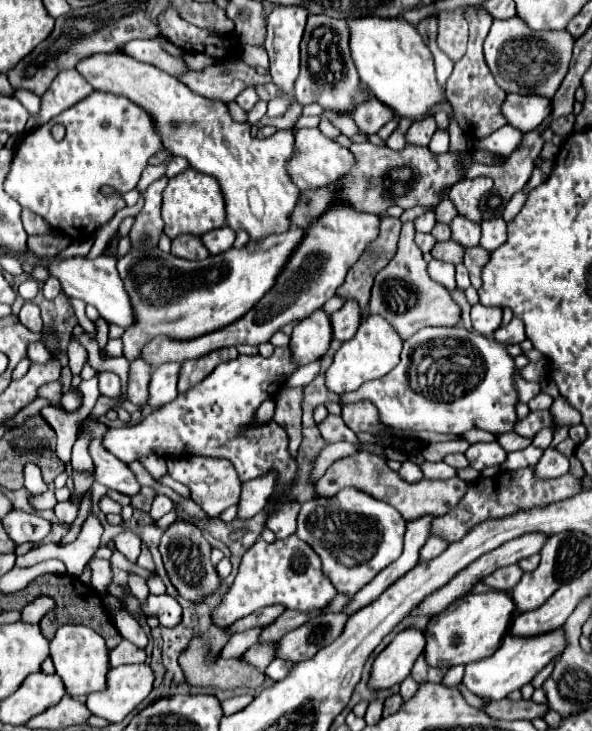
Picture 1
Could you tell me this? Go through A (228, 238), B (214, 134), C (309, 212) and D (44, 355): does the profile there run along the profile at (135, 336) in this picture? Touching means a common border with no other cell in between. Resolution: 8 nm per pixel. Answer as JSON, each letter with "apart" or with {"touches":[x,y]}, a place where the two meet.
{"A":{"touches":[222,252]},"B":{"touches":[271,234]},"C":{"touches":[298,227]},"D":"apart"}

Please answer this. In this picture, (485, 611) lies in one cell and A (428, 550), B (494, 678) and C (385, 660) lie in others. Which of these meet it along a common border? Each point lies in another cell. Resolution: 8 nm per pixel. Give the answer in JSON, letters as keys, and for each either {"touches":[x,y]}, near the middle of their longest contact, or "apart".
{"A":"apart","B":{"touches":[488,655]},"C":{"touches":[425,641]}}

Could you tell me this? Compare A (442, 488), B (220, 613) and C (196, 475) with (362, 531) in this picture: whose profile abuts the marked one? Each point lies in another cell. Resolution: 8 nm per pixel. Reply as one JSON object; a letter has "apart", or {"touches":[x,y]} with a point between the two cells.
{"A":{"touches":[370,495]},"B":{"touches":[320,561]},"C":"apart"}

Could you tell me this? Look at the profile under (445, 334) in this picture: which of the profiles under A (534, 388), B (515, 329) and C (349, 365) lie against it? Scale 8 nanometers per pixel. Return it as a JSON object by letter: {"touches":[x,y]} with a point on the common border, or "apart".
{"A":{"touches":[528,380]},"B":{"touches":[498,341]},"C":{"touches":[382,376]}}

